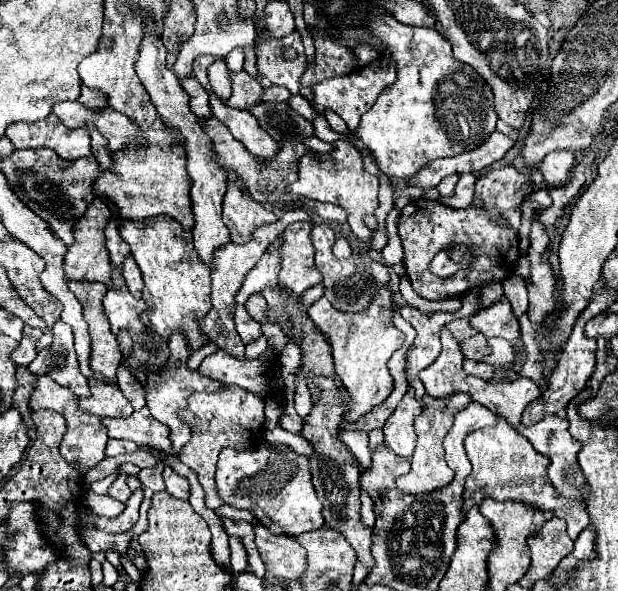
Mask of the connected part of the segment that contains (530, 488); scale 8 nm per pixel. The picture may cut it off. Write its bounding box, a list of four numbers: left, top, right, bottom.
[462,420,590,540]

